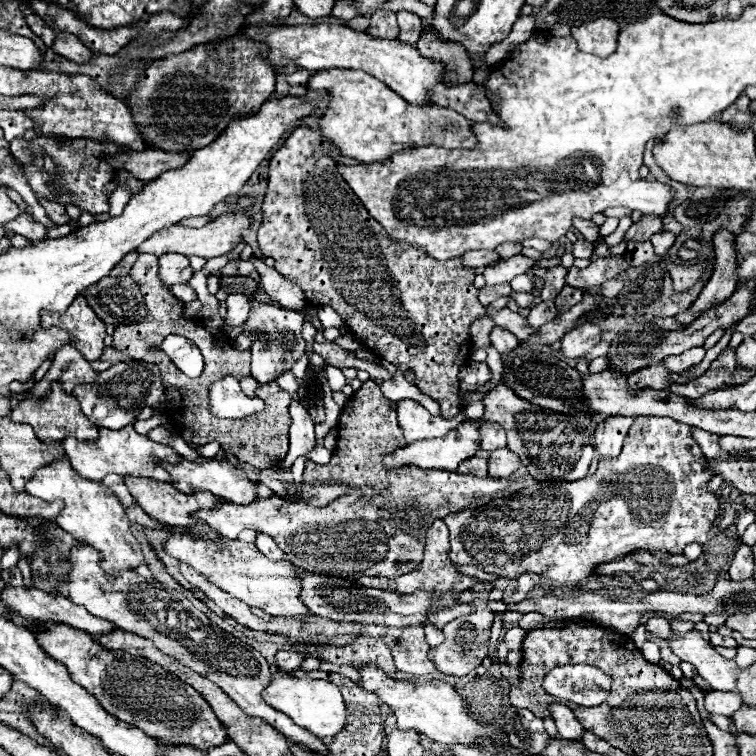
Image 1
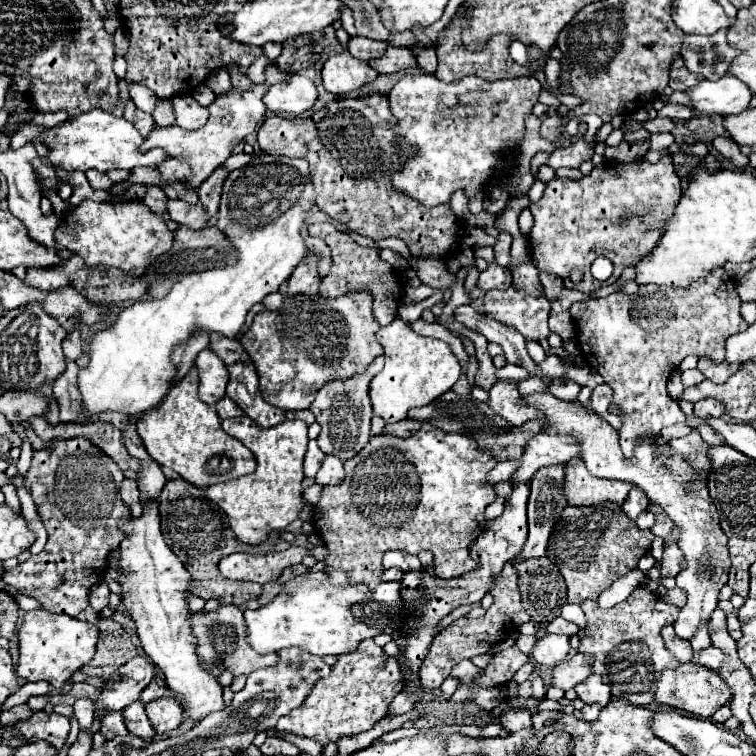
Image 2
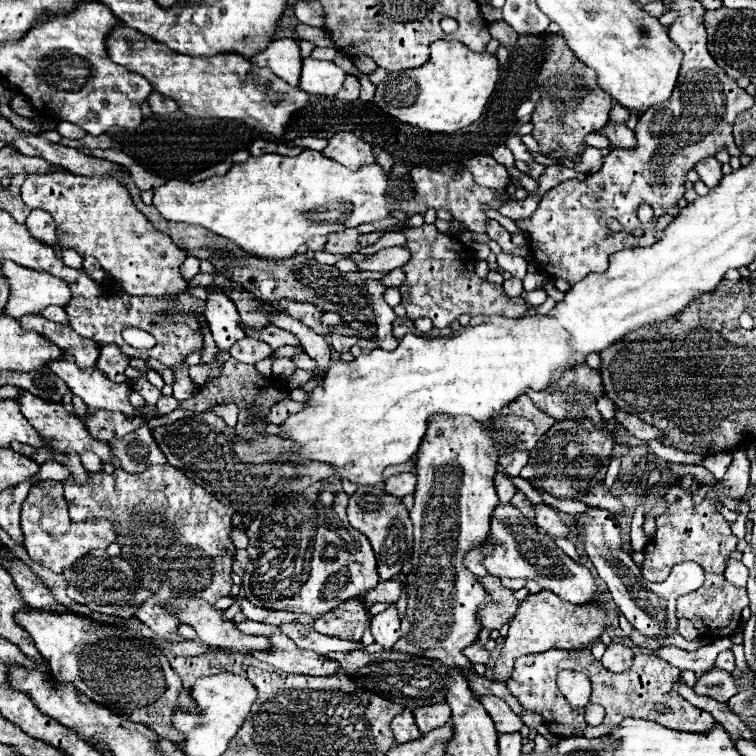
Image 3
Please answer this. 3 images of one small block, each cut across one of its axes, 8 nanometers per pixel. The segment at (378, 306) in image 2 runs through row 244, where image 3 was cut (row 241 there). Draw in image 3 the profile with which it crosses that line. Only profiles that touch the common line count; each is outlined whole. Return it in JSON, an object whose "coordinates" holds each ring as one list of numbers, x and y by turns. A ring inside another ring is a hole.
{"coordinates":[[344,230,340,234,330,234,324,250,330,252,330,254,342,254,342,256,356,254,356,252,362,250,360,240,358,240,360,236,362,234,358,230]]}

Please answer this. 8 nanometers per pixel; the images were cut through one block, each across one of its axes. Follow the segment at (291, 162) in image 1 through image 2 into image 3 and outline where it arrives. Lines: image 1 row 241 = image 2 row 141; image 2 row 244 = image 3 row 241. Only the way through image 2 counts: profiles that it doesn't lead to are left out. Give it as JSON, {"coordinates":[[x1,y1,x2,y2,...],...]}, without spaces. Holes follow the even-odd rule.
{"coordinates":[[424,224,418,228,408,228,402,234,406,234,406,248,412,252,410,262,404,266,406,272,406,282,400,286,402,292,402,306,408,312,408,318,416,320,416,318,430,318,434,322,436,328,448,328,454,320,458,320,458,316,462,314,470,314,470,316,506,316,506,318,522,318,528,312,528,304,522,296,508,296,500,284,492,284,484,278,478,278,474,272,474,258,472,258,472,250,466,248,462,242,458,242,456,238,444,236,436,230,434,224]]}

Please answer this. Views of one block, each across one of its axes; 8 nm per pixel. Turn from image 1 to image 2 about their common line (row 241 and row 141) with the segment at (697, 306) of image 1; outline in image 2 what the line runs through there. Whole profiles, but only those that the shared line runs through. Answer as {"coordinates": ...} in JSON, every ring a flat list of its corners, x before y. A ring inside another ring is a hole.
{"coordinates":[[716,138,714,142,712,142,712,146,714,146,714,150,720,154,720,156,724,156,726,160,730,160,734,166,738,166,738,168,746,168,748,166,748,156,744,156,744,154,740,154,740,150,738,150,738,144,732,140,732,138]]}

